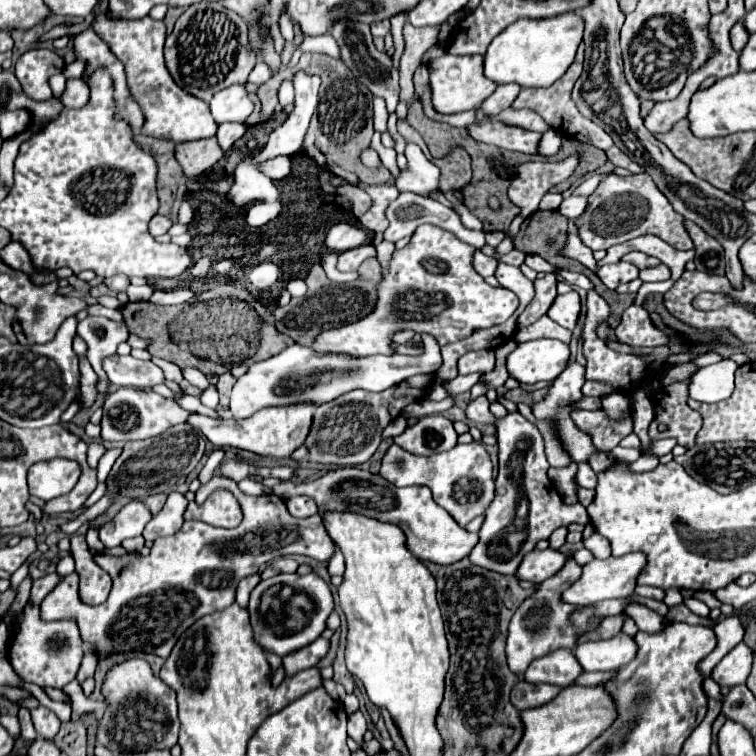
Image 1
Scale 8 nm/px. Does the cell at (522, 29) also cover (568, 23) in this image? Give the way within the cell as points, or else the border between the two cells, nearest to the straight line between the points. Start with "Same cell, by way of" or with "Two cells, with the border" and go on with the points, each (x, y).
Same cell, by way of (545, 26)

